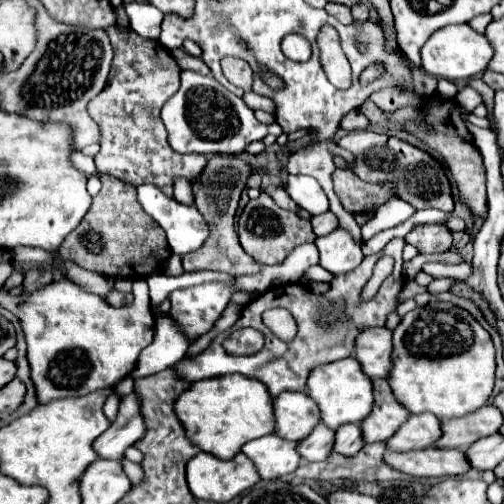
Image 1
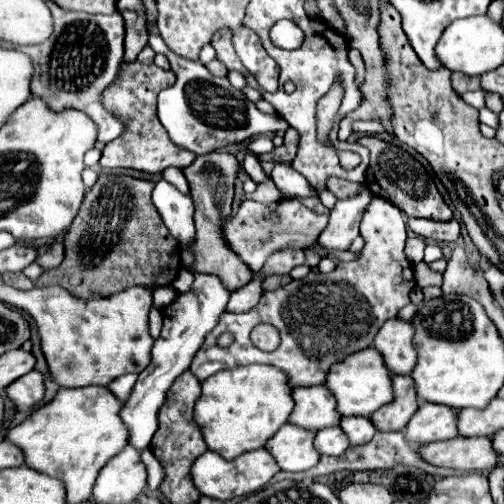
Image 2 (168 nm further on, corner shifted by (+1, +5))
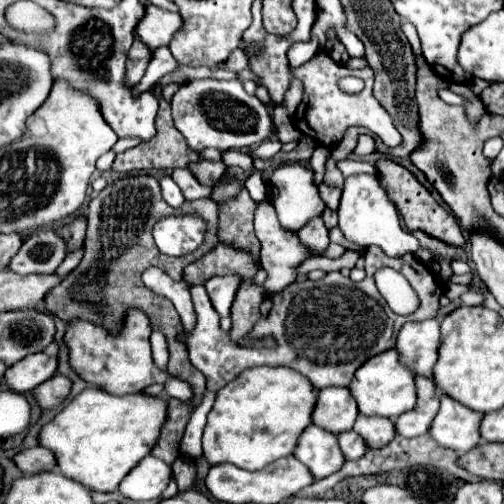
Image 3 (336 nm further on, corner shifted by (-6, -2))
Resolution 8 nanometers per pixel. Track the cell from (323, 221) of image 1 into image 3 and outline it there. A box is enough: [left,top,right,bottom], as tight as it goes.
[319,182,341,210]

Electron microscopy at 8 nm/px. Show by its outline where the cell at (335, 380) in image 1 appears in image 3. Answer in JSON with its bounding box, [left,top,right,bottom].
[349,350,415,420]

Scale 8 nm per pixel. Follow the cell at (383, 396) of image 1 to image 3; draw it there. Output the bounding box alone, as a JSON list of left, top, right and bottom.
[395,376,439,438]

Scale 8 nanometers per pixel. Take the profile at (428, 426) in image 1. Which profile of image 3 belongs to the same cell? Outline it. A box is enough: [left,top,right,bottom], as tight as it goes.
[429,396,483,454]

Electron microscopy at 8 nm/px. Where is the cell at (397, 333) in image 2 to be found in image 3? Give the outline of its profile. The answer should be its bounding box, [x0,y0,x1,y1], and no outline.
[395,318,439,378]

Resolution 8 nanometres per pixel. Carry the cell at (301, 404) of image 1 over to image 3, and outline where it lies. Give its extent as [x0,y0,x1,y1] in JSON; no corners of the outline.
[311,388,357,434]

